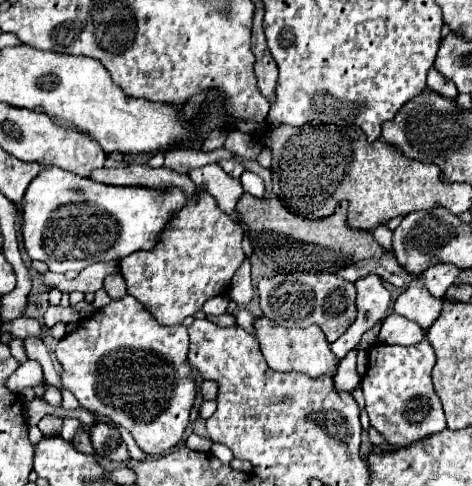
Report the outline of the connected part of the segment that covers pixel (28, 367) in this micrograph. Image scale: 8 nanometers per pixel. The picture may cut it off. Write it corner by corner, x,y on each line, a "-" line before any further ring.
28,359
24,364
18,366
18,370
6,380
6,388
10,392
22,390
26,386
36,386
42,380
42,369
36,360

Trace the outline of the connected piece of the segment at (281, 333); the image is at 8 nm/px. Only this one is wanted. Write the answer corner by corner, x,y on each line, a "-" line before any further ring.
262,316
254,320
254,332
260,344
260,352
272,370
278,370
278,372
296,370
296,372
306,372
308,376
316,378
316,376
322,376
324,372
336,372
338,368
336,358
330,352
330,342
326,342
318,326
280,328
276,322

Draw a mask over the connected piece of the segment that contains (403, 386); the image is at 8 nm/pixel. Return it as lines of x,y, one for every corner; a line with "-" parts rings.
422,340
414,346
376,344
370,350
370,366
362,378
366,412
370,426
398,448
410,446
414,440
442,432
446,428
442,402
436,396
430,380
434,364
436,356
428,340

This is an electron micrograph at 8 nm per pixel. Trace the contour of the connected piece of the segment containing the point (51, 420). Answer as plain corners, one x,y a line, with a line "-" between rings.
46,416
38,422
38,428
44,436
58,436
62,430
62,418
58,416

